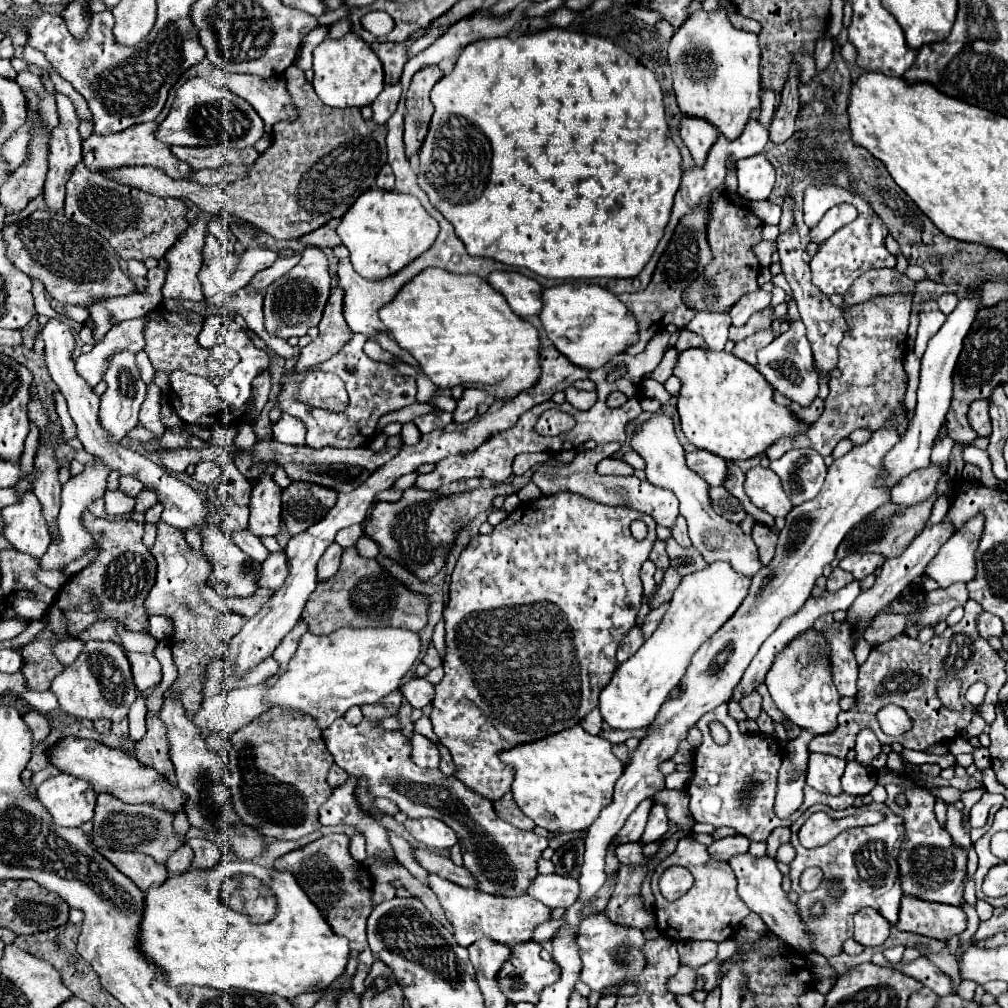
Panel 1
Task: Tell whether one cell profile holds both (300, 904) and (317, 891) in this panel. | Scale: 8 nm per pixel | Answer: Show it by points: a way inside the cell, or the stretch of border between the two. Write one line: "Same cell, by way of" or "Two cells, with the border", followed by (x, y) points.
Two cells, with the border (275, 868), (278, 871), (290, 871), (294, 875), (300, 887), (310, 898), (310, 901), (320, 910), (332, 931), (337, 936), (348, 939), (351, 951)

